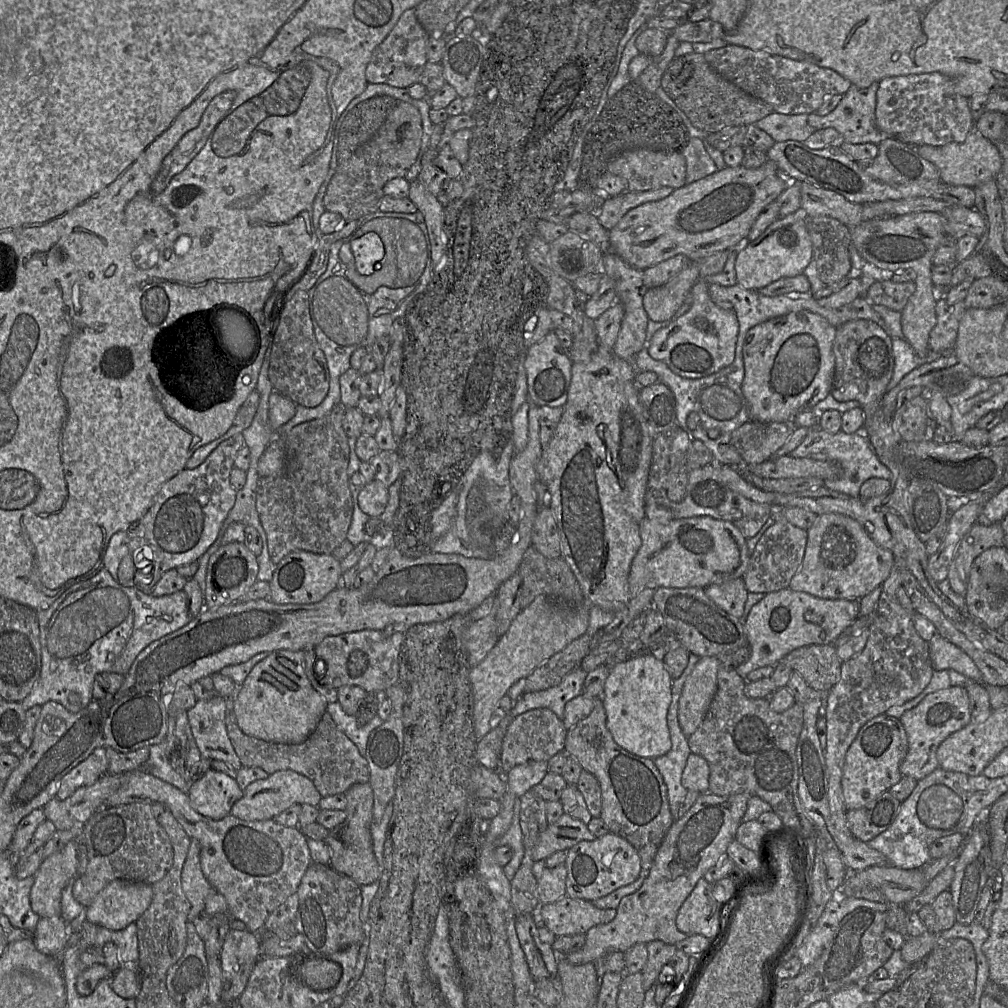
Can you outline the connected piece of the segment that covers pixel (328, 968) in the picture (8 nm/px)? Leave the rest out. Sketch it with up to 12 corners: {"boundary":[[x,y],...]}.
{"boundary":[[310,959],[300,967],[301,980],[315,991],[334,988],[341,966]]}

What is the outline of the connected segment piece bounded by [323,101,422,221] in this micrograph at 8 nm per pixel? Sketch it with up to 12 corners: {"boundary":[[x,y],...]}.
{"boundary":[[398,101],[337,166],[323,197],[345,221],[379,211],[419,156],[418,109]]}

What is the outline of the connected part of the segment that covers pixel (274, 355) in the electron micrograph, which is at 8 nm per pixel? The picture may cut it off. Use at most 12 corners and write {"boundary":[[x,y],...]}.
{"boundary":[[307,290],[282,304],[268,373],[274,391],[314,408],[329,369]]}

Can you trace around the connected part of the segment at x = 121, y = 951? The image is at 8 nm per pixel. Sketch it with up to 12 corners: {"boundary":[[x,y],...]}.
{"boundary":[[135,922],[121,930],[99,926],[93,947],[116,945],[121,966],[136,965]]}

